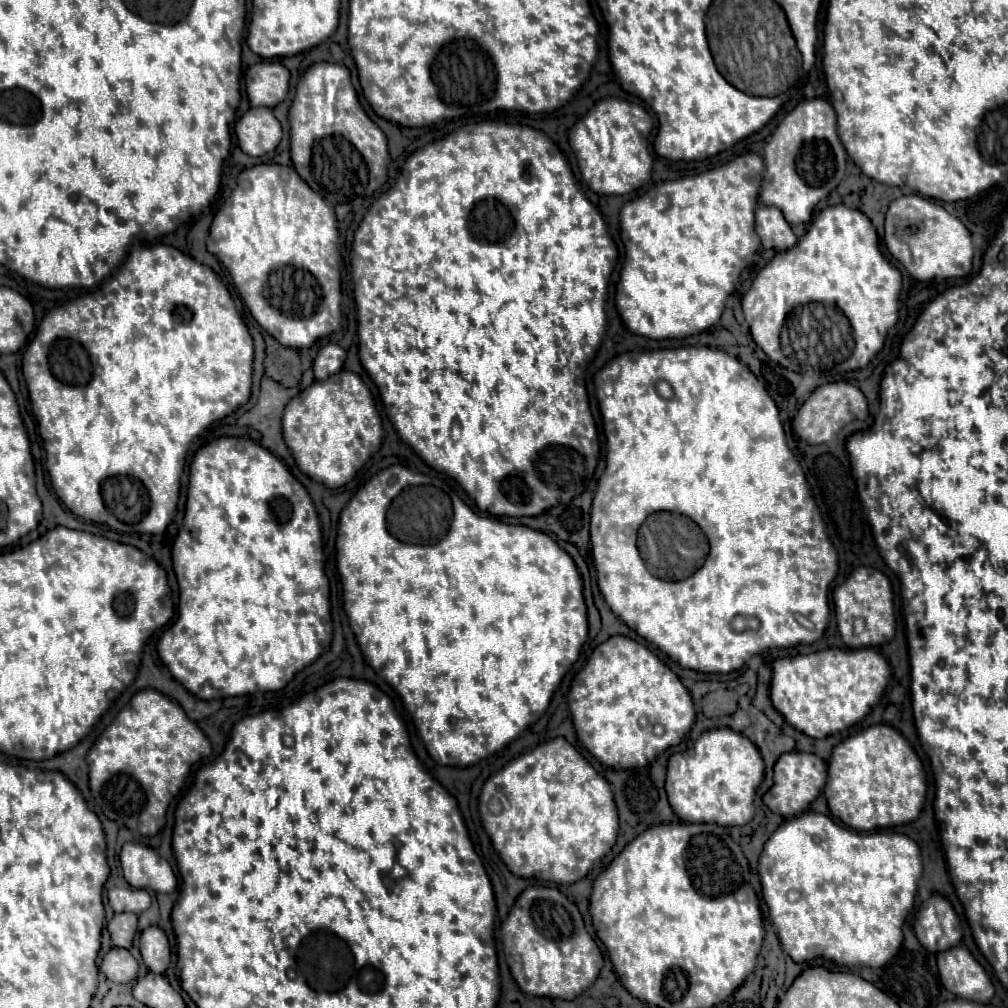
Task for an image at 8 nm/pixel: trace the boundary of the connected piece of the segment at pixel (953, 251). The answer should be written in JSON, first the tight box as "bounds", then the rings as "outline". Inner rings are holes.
{"bounds":[886,196,972,280],"outline":[[[918,196],[896,198],[886,212],[886,248],[916,280],[956,278],[972,270],[972,239],[966,226],[942,206]]]}

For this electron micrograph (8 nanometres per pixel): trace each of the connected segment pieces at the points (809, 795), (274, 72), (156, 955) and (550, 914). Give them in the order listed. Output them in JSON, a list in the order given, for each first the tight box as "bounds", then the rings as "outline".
[{"bounds":[764,752,826,818],"outline":[[[788,752],[788,754],[782,754],[774,766],[774,784],[764,794],[764,804],[772,812],[784,818],[790,818],[790,816],[806,812],[812,800],[824,788],[824,784],[826,784],[826,762],[822,758],[818,758],[816,754],[806,754],[806,752]]]},{"bounds":[246,62,290,106],"outline":[[[258,62],[246,72],[246,92],[252,106],[278,106],[288,94],[290,72],[280,62]]]},{"bounds":[140,926,170,972],"outline":[[[148,926],[140,934],[140,954],[152,972],[166,972],[170,964],[170,944],[160,926]]]},{"bounds":[500,888,604,1000],"outline":[[[526,888],[518,896],[508,918],[502,922],[500,932],[510,972],[520,990],[530,996],[572,1000],[596,980],[604,964],[596,942],[586,932],[576,904],[558,888]]]}]

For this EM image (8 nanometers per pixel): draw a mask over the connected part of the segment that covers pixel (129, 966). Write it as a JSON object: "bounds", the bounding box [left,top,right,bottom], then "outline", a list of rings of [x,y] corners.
{"bounds":[100,948,138,984],"outline":[[[112,948],[104,956],[100,968],[106,974],[106,978],[112,980],[112,982],[116,982],[116,984],[132,982],[136,978],[136,974],[138,974],[138,962],[124,948]]]}

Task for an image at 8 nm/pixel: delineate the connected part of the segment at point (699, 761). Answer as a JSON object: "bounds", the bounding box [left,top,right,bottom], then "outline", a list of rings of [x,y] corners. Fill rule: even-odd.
{"bounds":[666,728,764,826],"outline":[[[714,728],[700,734],[700,738],[684,752],[676,752],[668,760],[666,794],[672,810],[684,822],[714,822],[720,826],[742,826],[754,816],[754,794],[764,776],[764,760],[756,744],[732,728]]]}

